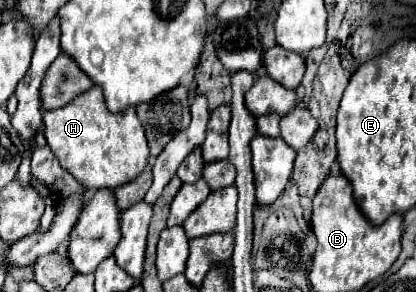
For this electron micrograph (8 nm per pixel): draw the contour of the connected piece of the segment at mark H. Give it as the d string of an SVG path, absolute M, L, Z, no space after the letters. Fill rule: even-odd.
M95 86L83 92L75 104L45 112L43 124L47 144L59 164L63 164L63 168L69 170L87 190L115 190L127 182L133 182L151 158L143 124L139 124L135 108L125 108L119 114L111 114L103 104L103 94Z

